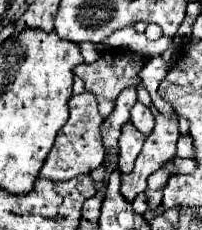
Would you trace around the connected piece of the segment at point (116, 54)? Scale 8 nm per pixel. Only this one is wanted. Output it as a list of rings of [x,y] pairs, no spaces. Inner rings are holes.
[[[106,49],[100,63],[82,63],[74,73],[84,81],[86,91],[92,91],[100,105],[100,115],[106,119],[114,111],[118,93],[136,85],[134,75],[144,67],[146,59],[126,49]]]

